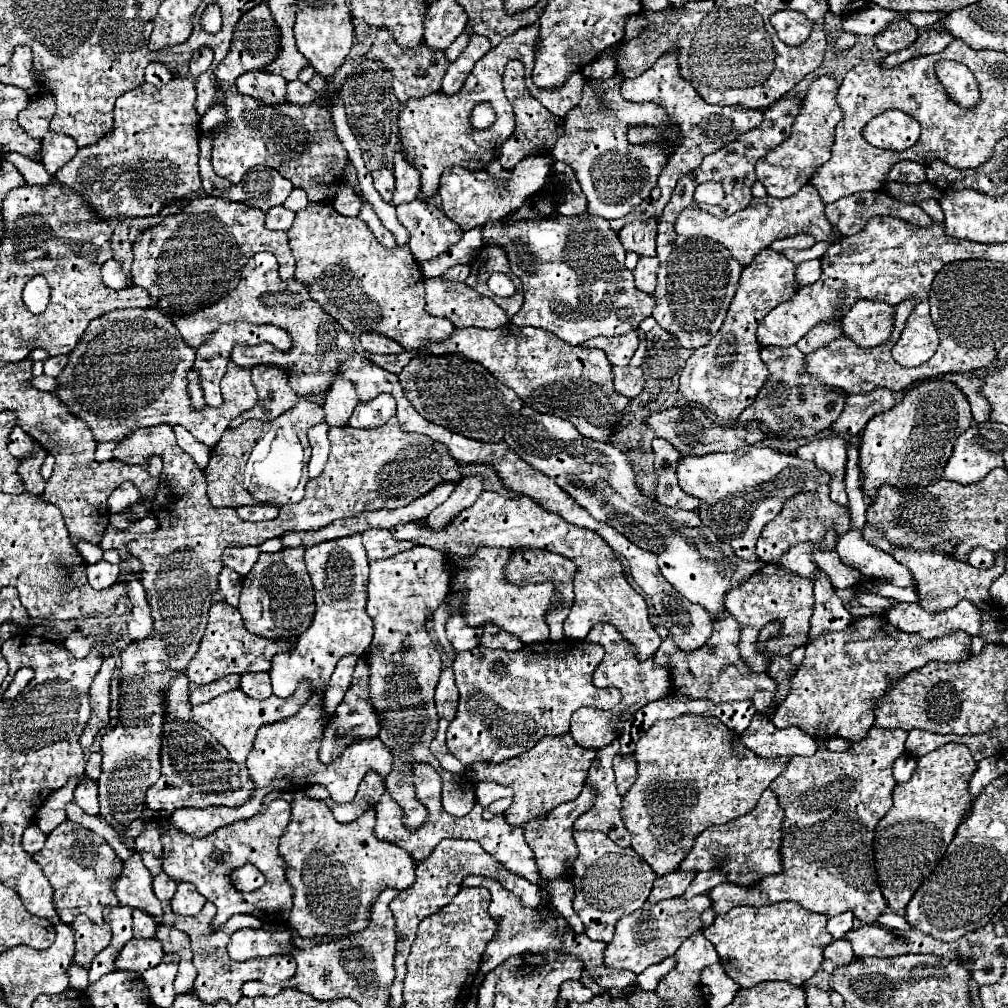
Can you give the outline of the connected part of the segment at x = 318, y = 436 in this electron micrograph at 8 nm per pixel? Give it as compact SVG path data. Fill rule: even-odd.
M321 422L319 426L313 426L309 430L309 444L311 444L311 460L309 460L309 476L315 478L321 474L327 456L329 456L329 440L327 440L327 422Z

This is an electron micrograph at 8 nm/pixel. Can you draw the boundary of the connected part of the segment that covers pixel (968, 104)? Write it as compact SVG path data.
M939 60L935 64L935 74L947 96L961 108L973 108L979 104L979 84L965 64L953 60Z

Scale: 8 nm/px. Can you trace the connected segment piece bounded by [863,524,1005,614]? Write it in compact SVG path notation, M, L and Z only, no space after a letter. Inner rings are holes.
M865 524L865 528L863 528L863 538L865 538L871 546L875 546L875 548L887 552L887 554L891 554L899 564L907 566L907 570L909 570L909 572L913 574L913 578L915 578L915 584L919 584L919 590L917 590L919 600L917 600L917 604L923 606L923 610L927 610L927 612L931 612L931 614L943 612L943 610L947 610L947 608L957 606L959 600L969 600L969 602L973 602L973 604L977 606L977 610L983 610L983 612L999 612L999 610L1003 608L1001 604L993 602L991 596L989 596L989 586L991 586L991 584L1003 574L1003 570L1005 570L1005 554L1003 554L1003 550L999 550L999 552L995 554L995 564L993 564L991 568L979 570L979 568L973 568L973 566L969 566L967 562L961 562L961 560L957 560L957 558L953 558L953 556L949 556L949 554L945 554L945 552L941 552L941 550L917 552L917 550L909 550L909 548L895 546L895 544L891 544L891 542L885 538L885 534L883 534L881 530L877 530L877 528L869 526L869 524Z

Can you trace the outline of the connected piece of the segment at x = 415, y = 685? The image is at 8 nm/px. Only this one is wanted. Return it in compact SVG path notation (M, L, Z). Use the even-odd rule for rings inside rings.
M425 546L399 552L393 558L371 562L369 574L369 600L367 614L373 620L375 636L369 650L371 664L371 704L375 706L381 718L379 740L393 752L393 770L385 780L385 788L397 804L405 810L405 822L411 830L419 828L425 822L425 808L415 798L411 782L411 766L417 762L427 762L439 772L442 778L442 804L451 815L467 815L476 803L473 783L463 781L459 774L449 774L441 770L437 758L431 754L429 744L435 738L437 730L437 712L435 712L435 688L441 674L441 658L435 642L425 630L425 622L431 614L443 604L449 592L449 568L445 554Z

